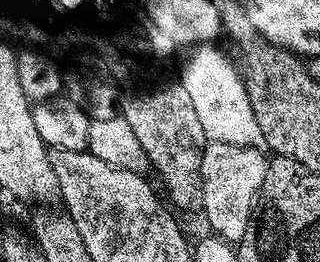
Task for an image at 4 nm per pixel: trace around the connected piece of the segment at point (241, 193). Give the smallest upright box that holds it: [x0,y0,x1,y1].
[202,142,269,244]

